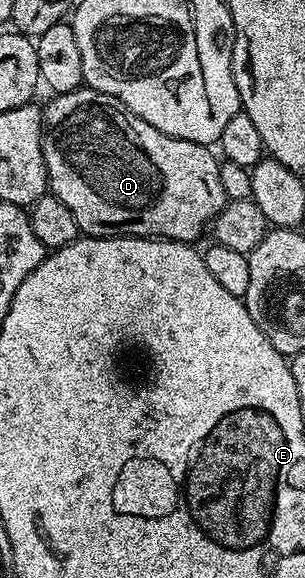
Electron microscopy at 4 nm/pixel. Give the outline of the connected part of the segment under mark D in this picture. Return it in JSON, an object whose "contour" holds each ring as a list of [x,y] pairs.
{"contour":[[[81,85],[76,91],[52,95],[48,108],[43,108],[44,144],[48,191],[74,213],[78,229],[93,239],[111,239],[121,235],[173,239],[195,244],[200,234],[228,202],[222,187],[221,160],[211,146],[182,141],[154,129],[150,121],[142,121],[122,101],[101,91]]]}

